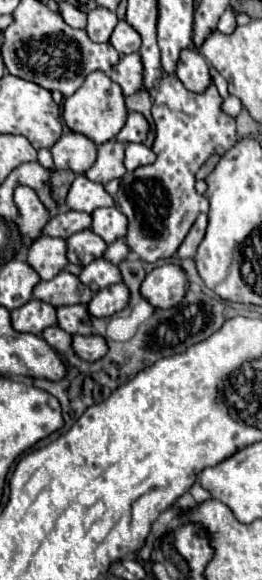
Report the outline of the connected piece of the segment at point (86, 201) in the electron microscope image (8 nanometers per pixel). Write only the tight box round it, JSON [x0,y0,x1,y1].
[66,175,116,213]

